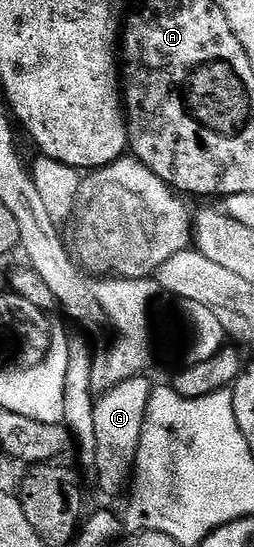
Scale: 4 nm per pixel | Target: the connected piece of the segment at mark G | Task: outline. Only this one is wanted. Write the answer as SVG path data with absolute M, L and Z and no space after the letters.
M141 374L126 382L119 383L96 399L94 410L95 466L94 475L98 478L101 490L106 494L118 493L127 485L133 470L141 441L142 423L145 421L146 407L154 382Z

